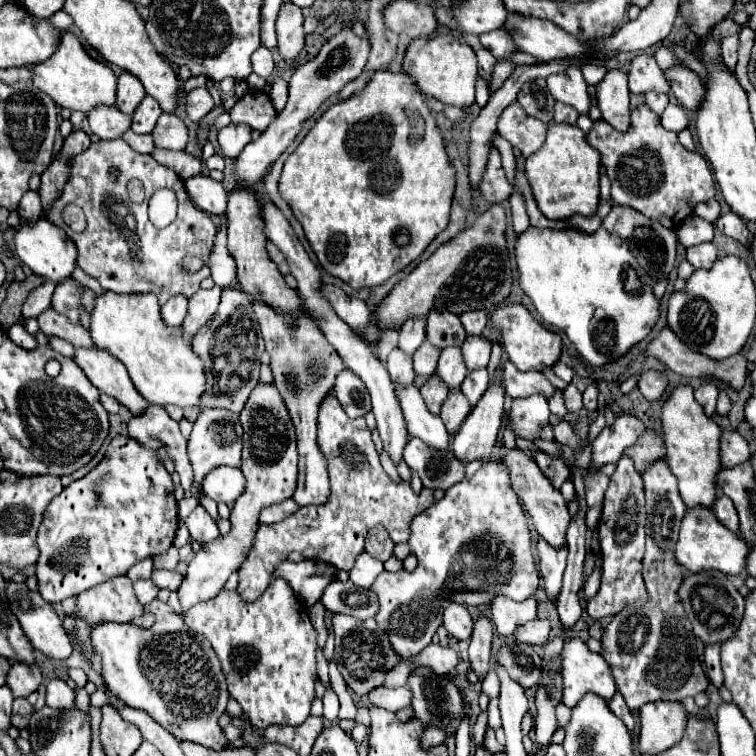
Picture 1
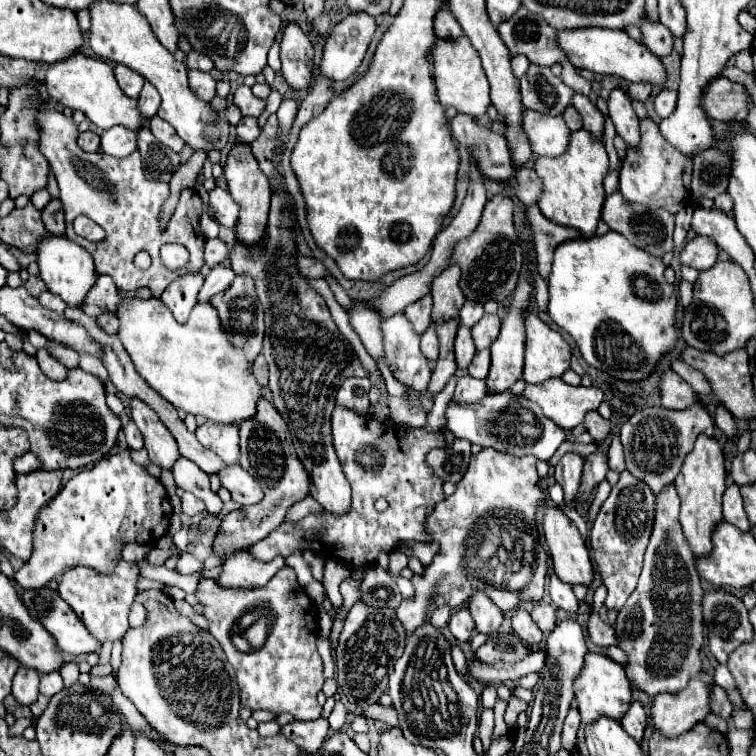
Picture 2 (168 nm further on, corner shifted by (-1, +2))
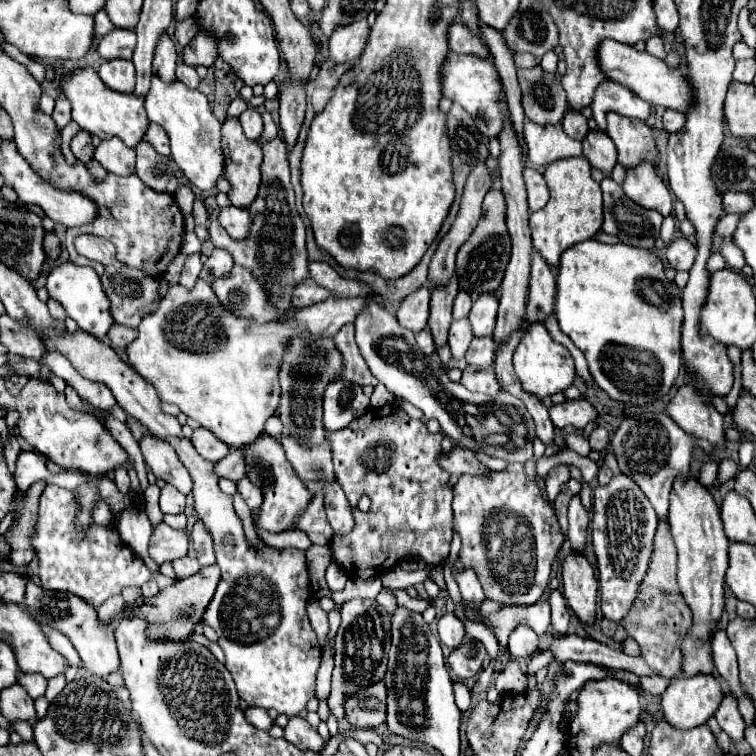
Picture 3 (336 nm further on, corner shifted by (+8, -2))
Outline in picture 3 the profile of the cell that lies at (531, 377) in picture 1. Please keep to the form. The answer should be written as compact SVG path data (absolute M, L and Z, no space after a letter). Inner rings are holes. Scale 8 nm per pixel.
M575 399L575 401L563 401L563 403L553 403L549 409L551 421L555 427L563 429L567 425L573 425L575 429L585 429L585 425L597 417L595 407L585 399Z

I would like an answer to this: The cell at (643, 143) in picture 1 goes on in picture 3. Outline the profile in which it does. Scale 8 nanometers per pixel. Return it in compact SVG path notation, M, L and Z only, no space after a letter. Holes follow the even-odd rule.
M641 161L639 167L627 169L623 191L629 199L639 203L647 209L657 209L663 217L671 215L673 209L673 197L669 187L663 183L663 179L657 175L655 167L647 161Z

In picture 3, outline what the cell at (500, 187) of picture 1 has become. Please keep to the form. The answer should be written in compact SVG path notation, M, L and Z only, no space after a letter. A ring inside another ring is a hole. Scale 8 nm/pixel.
M525 167L525 185L527 185L527 197L529 197L529 209L537 211L543 209L549 199L549 189L545 185L545 179L539 169Z

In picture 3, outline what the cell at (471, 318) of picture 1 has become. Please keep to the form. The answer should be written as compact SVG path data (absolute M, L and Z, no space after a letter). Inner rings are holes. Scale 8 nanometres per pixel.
M459 291L459 295L455 297L453 303L453 319L465 319L471 311L471 299L465 291Z

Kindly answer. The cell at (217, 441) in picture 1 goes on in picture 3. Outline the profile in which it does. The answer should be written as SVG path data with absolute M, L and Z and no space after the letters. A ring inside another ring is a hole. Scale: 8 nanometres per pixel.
M199 427L199 429L193 431L191 443L199 451L199 455L203 459L207 459L207 461L219 461L219 459L223 459L231 451L229 445L221 443L221 439L217 439L215 435L211 435L211 431L203 429L203 427Z

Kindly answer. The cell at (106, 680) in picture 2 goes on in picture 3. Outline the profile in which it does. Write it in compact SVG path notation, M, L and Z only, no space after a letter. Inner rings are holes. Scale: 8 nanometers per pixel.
M43 627L43 631L45 631L45 637L49 639L51 647L57 649L57 651L69 661L69 667L75 667L75 669L81 669L81 667L83 667L83 663L81 663L77 651L73 649L73 645L67 641L65 635L59 635L57 631L47 631L47 627Z

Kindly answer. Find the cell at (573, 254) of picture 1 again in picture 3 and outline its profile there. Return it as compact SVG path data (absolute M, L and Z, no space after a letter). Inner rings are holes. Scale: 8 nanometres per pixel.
M595 239L581 241L561 253L557 265L557 295L553 315L561 331L583 351L593 381L615 401L647 405L661 399L673 387L681 367L681 289L665 279L661 259L653 251L627 247L625 243L607 245Z

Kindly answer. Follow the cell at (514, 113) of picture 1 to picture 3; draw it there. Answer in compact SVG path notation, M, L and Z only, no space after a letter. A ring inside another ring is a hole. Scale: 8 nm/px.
M529 119L523 125L527 159L537 167L545 167L563 157L581 155L581 143L567 137L561 125L535 125Z

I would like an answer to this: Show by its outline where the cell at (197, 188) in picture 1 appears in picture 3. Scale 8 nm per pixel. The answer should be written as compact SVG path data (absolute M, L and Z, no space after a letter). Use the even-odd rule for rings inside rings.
M223 207L219 209L217 221L219 225L233 237L233 239L243 239L247 237L249 231L249 211L247 209L239 209L239 207Z

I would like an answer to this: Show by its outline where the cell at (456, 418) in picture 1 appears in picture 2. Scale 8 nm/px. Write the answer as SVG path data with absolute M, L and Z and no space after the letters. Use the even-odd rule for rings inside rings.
M462 375L458 379L458 387L454 393L456 401L480 401L488 393L486 381L482 379L472 379L470 375Z

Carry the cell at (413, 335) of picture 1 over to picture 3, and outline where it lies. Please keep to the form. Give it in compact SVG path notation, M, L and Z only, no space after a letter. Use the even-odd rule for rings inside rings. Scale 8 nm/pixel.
M421 287L415 293L407 295L395 313L399 325L405 329L411 329L413 333L419 333L427 325L429 297L431 297L431 293L427 287Z

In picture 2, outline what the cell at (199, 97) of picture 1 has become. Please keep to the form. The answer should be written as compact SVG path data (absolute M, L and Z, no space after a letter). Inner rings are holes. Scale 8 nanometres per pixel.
M190 69L188 71L188 81L190 81L190 87L192 91L204 99L206 103L212 101L212 97L216 95L216 81L210 73L204 73L204 71L196 71L196 69Z

